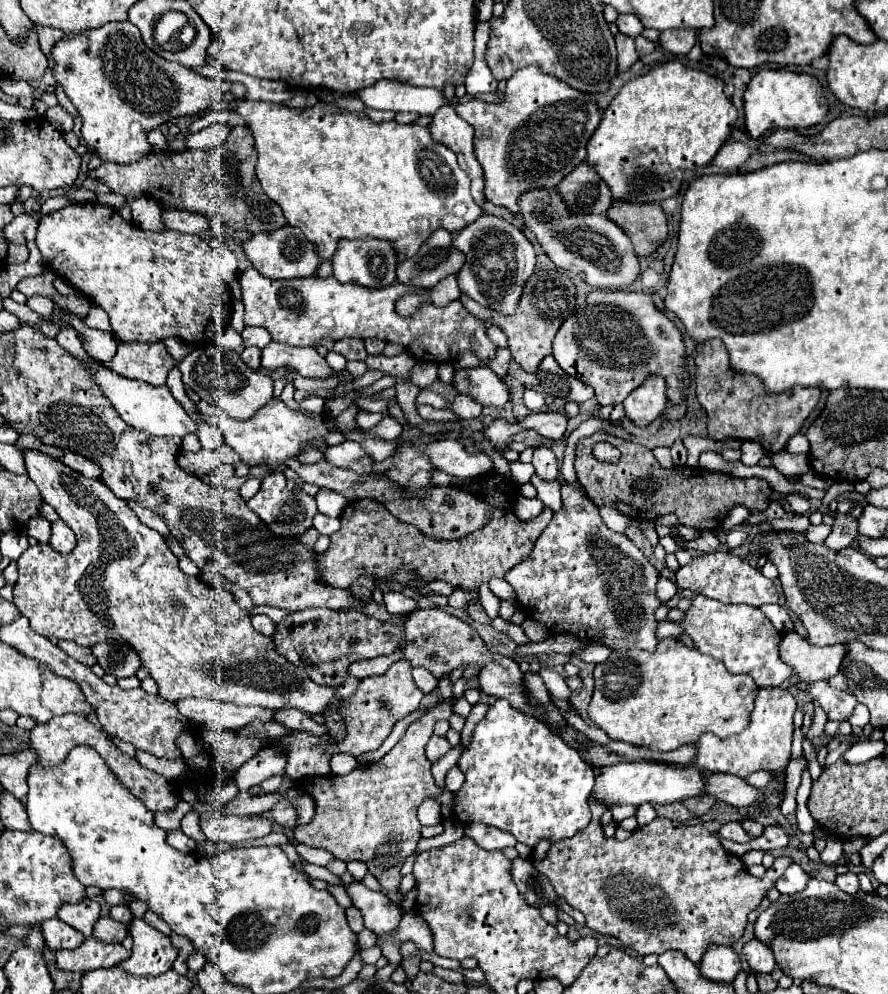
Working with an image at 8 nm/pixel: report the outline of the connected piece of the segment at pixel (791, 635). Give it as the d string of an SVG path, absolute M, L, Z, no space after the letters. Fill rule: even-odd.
M785 632L779 650L783 654L783 660L795 670L793 680L781 684L780 688L783 690L798 682L815 682L835 676L843 664L843 658L847 656L845 644L833 644L821 648L809 644L797 632Z

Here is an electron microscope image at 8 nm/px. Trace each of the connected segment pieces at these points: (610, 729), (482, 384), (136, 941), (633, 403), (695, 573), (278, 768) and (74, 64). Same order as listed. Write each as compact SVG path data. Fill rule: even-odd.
M659 642L655 652L643 652L643 650L615 650L605 662L597 664L595 666L595 692L593 692L593 698L591 698L591 704L589 704L589 716L591 720L607 732L609 738L615 738L615 740L623 740L623 742L629 742L629 744L635 744L635 746L649 746L653 750L675 750L679 746L685 746L685 744L693 744L695 738L699 738L699 734L705 734L705 732L713 732L715 736L733 736L733 734L739 734L745 726L747 726L747 718L751 714L751 706L753 706L753 700L755 700L755 694L757 694L757 684L749 678L749 676L735 676L735 674L729 674L727 668L719 662L719 660L713 660L711 656L705 656L705 654L699 654L697 650L693 648L687 648L679 642Z
M489 366L457 370L453 376L453 388L457 388L461 394L467 394L481 406L503 408L509 402L507 386Z
M141 918L133 920L129 934L133 938L131 956L117 964L123 972L133 976L159 976L167 972L177 958L169 936L147 926Z
M649 376L623 400L627 418L631 418L637 426L647 426L653 422L659 414L663 414L665 404L665 380L661 376Z
M709 552L703 556L693 558L687 566L679 568L675 574L675 582L679 588L687 588L695 594L703 594L707 598L719 600L723 604L727 602L747 602L751 606L763 606L763 604L775 604L779 600L777 590L769 578L759 574L747 560L737 558L731 552Z
M261 748L259 754L255 754L235 772L235 784L241 792L247 792L251 786L263 782L265 778L283 776L285 764L287 756L277 752L277 748Z
M129 20L109 22L99 30L83 30L81 34L61 38L51 48L51 60L55 62L55 66L51 68L55 82L65 90L67 98L75 104L79 116L83 118L81 136L91 148L99 152L103 160L111 162L133 162L147 156L151 152L151 146L145 138L145 132L173 118L199 114L219 98L215 80L203 78L201 74L187 70L185 66L159 58L153 50L147 50L145 42L141 40L139 28Z

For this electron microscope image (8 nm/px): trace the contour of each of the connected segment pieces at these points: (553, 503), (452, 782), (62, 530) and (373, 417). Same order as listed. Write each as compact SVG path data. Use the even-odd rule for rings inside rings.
M537 474L531 478L531 484L537 488L537 498L555 512L559 512L563 508L563 502L561 502L561 492L559 492L559 482L553 480L553 482L545 482L541 480Z
M453 766L453 768L447 772L447 778L445 778L445 782L447 782L447 788L449 788L451 792L457 792L457 790L463 786L465 778L463 778L461 770L459 770L457 766Z
M57 520L51 524L51 542L49 544L59 552L69 554L77 546L77 536L69 526L65 526L63 520Z
M359 409L357 414L357 425L363 430L369 430L377 426L383 419L382 413L370 413Z

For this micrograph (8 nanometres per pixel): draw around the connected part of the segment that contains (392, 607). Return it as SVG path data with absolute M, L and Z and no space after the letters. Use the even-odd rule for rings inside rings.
M385 592L383 602L385 602L385 606L387 606L387 610L391 614L405 614L405 612L411 612L411 610L415 610L419 606L417 600L409 598L409 596L401 594L401 592Z

